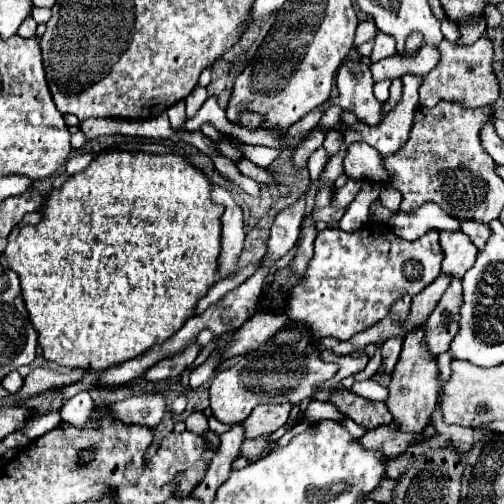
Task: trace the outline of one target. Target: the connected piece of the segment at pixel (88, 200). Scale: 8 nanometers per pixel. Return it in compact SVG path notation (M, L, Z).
M111 149L111 151L101 153L97 159L93 159L85 171L71 175L59 189L53 189L39 211L23 217L23 221L9 233L5 257L9 261L11 271L15 271L21 279L23 301L25 301L27 313L31 317L31 323L39 335L39 345L41 345L43 357L47 361L55 361L57 365L71 367L71 369L75 369L75 367L93 369L93 371L107 369L109 365L123 363L127 359L141 355L151 345L163 343L177 329L181 329L189 317L193 317L197 301L215 283L217 257L219 257L219 249L221 249L223 207L219 207L211 201L209 189L211 189L209 179L181 155L173 155L173 153L153 155L153 153L145 153L145 151Z

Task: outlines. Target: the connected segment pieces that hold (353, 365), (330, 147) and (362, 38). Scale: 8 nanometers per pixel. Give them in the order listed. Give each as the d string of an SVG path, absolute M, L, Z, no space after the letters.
M321 351L321 359L323 361L333 361L339 365L339 371L335 375L337 381L353 375L353 373L359 373L365 369L369 357L365 355L365 351L355 351L355 353L349 353L349 355L335 355L333 351Z
M331 130L326 134L323 147L327 151L328 160L336 154L343 143L343 134L339 131Z
M361 21L361 23L359 23L359 27L357 27L355 45L361 45L361 43L365 43L365 41L373 39L377 31L379 31L379 29L375 29L375 23L373 23L373 21Z

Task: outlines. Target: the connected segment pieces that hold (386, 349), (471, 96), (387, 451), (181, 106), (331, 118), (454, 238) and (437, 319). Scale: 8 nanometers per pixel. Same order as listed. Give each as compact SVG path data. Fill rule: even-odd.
M391 339L391 341L385 341L383 344L381 365L383 365L385 375L389 375L394 370L397 359L399 359L399 353L401 353L401 345L403 345L403 339Z
M485 35L469 47L461 47L461 45L443 41L439 45L439 49L441 49L439 63L423 77L423 85L419 87L421 106L431 108L440 99L445 99L445 101L455 101L459 105L467 105L469 109L479 109L483 105L491 105L497 99L499 83L491 71L493 43Z
M391 423L391 425L377 427L373 431L367 431L357 441L359 441L359 445L363 445L363 449L379 449L385 457L395 457L419 439L421 439L421 435L401 433L401 431L397 431L397 425Z
M181 100L170 107L170 124L176 131L184 131L183 125L186 119L185 102Z
M329 107L329 109L323 113L323 117L321 117L321 125L325 125L325 127L337 125L337 123L339 123L339 115L341 115L341 109L339 109L339 107Z
M439 231L441 249L447 259L443 259L443 271L453 277L463 277L465 271L475 263L477 247L463 231Z
M455 279L423 325L425 331L423 341L427 341L427 349L431 349L431 353L439 355L449 349L449 343L457 333L459 305L461 305L461 281Z

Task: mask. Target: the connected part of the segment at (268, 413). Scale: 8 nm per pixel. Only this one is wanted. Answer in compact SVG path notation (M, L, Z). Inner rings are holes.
M281 403L281 405L257 405L251 415L247 417L245 425L245 435L247 437L257 437L265 433L277 431L289 417L291 403Z

